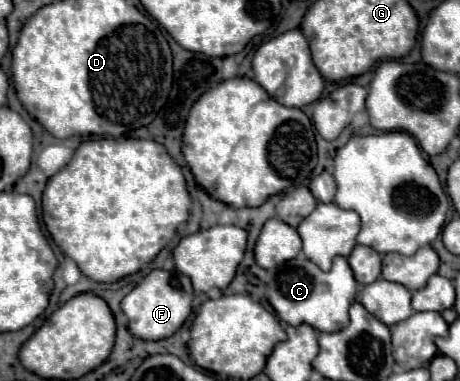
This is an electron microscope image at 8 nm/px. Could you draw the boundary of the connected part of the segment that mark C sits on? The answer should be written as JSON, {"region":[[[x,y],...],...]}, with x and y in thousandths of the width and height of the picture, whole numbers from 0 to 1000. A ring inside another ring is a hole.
{"region":[[[650,669],[602,706],[598,732],[580,748],[580,769],[585,769],[585,795],[620,848],[637,858],[667,848],[689,869],[720,874],[754,858],[759,848],[754,811],[772,790],[776,743],[772,743],[772,727],[763,722],[763,701],[750,675],[728,680],[720,711],[702,717],[693,711],[693,701],[685,701],[685,690]]]}

